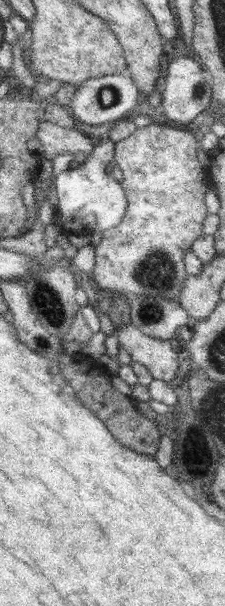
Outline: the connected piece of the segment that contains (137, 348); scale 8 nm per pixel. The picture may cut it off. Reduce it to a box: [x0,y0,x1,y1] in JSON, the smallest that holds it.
[117,322,179,383]

